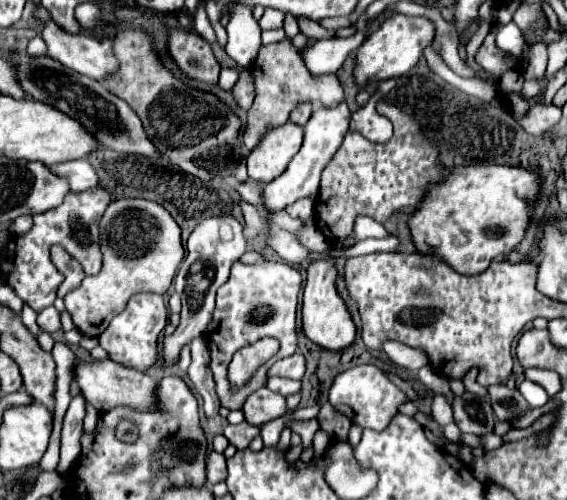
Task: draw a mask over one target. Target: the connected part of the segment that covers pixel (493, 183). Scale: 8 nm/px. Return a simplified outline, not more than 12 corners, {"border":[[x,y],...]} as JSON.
{"border":[[469,166],[409,220],[421,254],[481,274],[525,240],[543,176]]}

